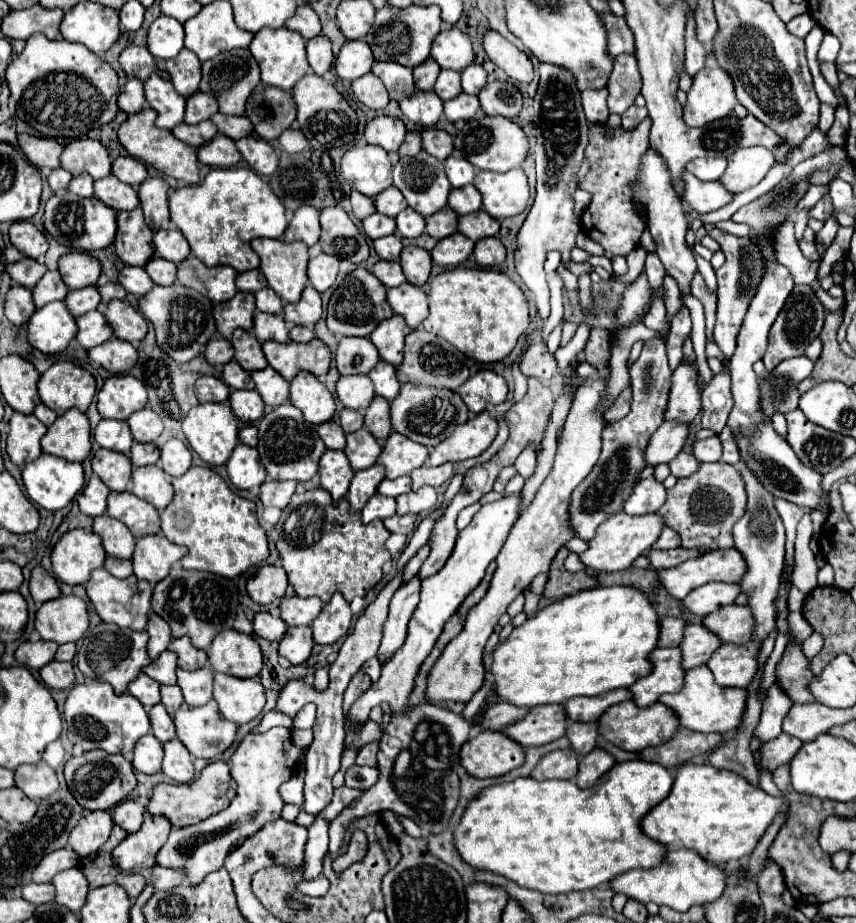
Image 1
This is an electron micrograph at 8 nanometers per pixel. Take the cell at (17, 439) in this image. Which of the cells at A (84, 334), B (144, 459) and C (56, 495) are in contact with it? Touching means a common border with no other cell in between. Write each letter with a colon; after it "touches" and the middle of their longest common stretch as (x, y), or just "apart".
A: apart
B: apart
C: touches (32, 461)

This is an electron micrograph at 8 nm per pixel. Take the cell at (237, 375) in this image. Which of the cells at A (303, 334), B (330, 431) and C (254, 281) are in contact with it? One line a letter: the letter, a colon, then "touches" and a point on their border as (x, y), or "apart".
A: apart
B: apart
C: apart

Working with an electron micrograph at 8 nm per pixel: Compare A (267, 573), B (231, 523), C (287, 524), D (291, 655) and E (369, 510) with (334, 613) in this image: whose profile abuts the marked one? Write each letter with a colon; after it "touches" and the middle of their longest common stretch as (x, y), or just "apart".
A: apart
B: apart
C: touches (339, 593)
D: touches (312, 635)
E: apart

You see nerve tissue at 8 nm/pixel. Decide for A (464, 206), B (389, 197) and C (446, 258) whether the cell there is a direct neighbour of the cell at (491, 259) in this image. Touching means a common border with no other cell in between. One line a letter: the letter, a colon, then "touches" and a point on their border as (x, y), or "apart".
A: apart
B: apart
C: touches (472, 249)

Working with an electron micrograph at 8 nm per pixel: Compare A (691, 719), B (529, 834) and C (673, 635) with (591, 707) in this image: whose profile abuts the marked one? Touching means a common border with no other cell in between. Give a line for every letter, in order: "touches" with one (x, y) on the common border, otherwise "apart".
A: apart
B: apart
C: apart

